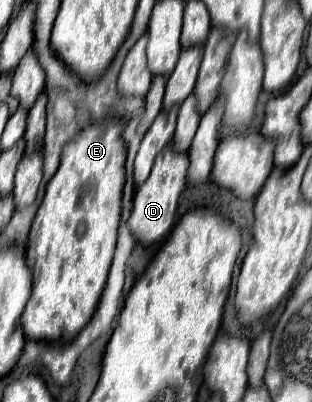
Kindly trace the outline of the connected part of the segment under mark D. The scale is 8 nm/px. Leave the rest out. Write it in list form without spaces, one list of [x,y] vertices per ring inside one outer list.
[[[169,146],[155,158],[153,170],[147,178],[145,184],[141,184],[135,192],[135,200],[133,200],[133,212],[129,216],[129,228],[133,232],[133,236],[141,242],[141,244],[153,244],[159,242],[167,236],[167,232],[171,230],[173,222],[175,222],[175,210],[177,210],[177,202],[179,196],[185,188],[185,176],[187,176],[187,168],[189,168],[189,158],[187,154],[175,154]]]

